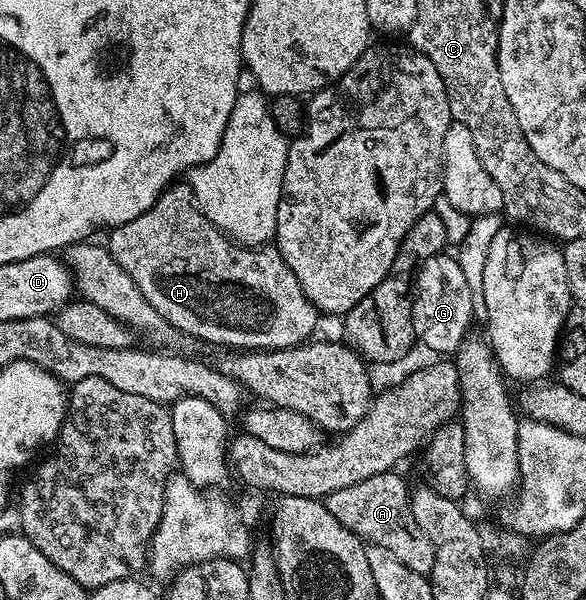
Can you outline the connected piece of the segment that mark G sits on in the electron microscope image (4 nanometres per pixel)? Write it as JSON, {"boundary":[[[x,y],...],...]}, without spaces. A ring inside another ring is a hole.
{"boundary":[[[442,253],[422,263],[415,276],[413,293],[413,328],[417,334],[416,342],[420,346],[422,343],[429,351],[456,352],[461,342],[470,334],[469,325],[474,324],[474,321],[471,288],[463,275],[463,269],[460,268],[460,261],[452,254],[449,256],[449,253]]]}

